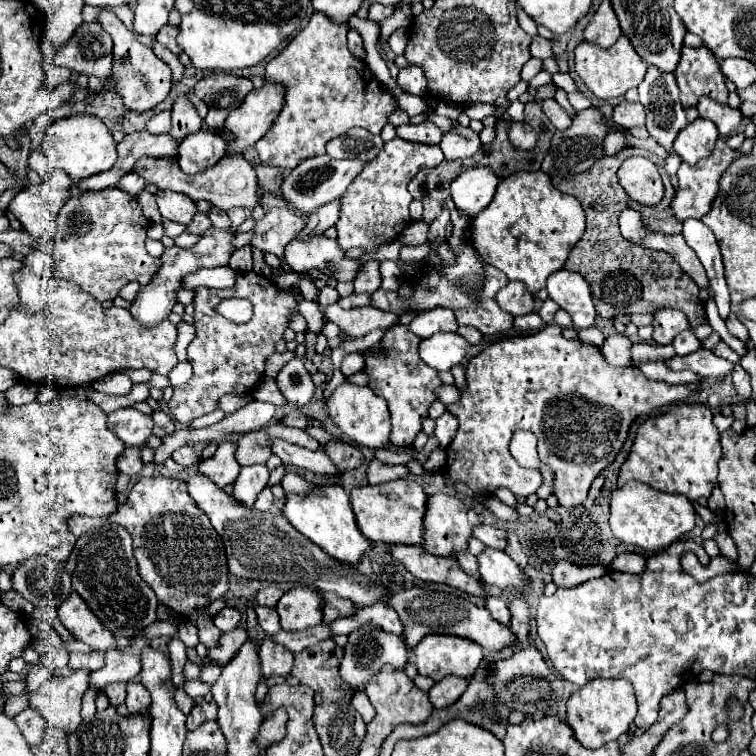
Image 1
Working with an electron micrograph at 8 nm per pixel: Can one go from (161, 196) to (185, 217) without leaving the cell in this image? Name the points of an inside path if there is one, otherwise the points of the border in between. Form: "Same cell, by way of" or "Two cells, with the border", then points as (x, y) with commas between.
Same cell, by way of (173, 207)

